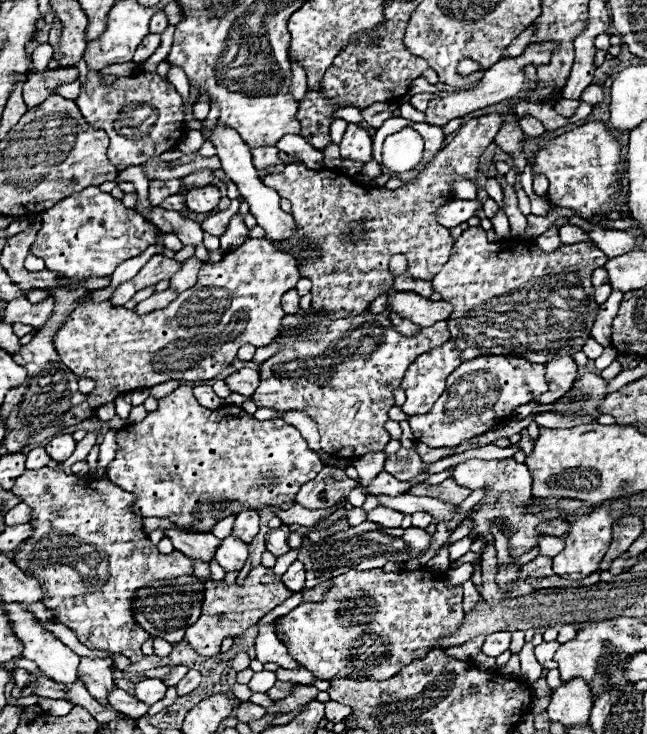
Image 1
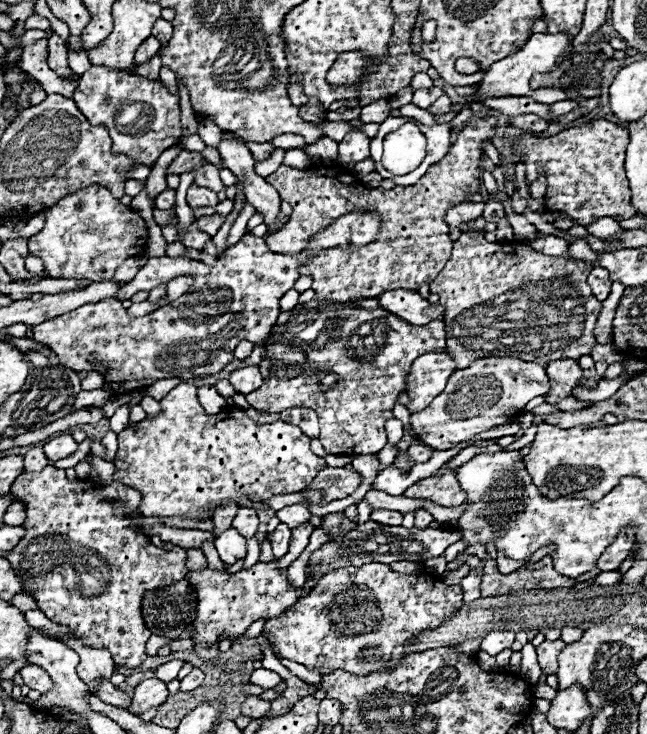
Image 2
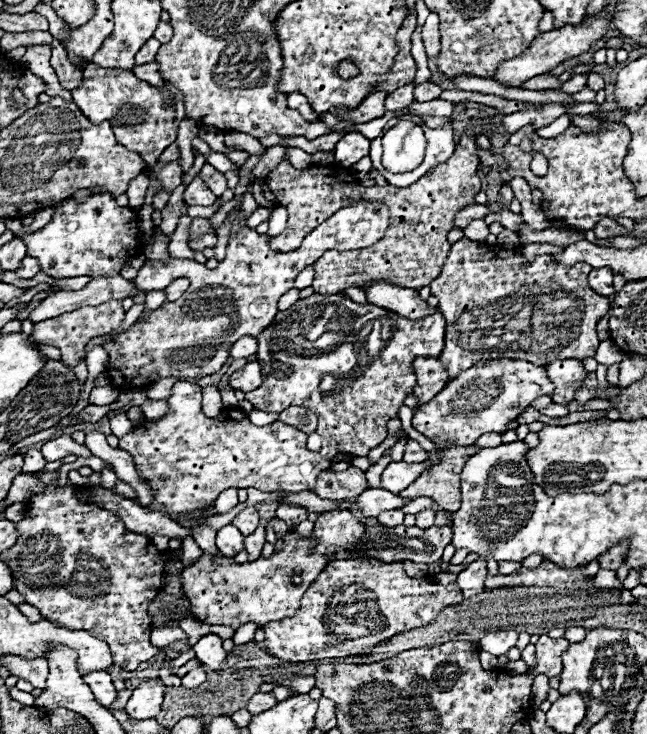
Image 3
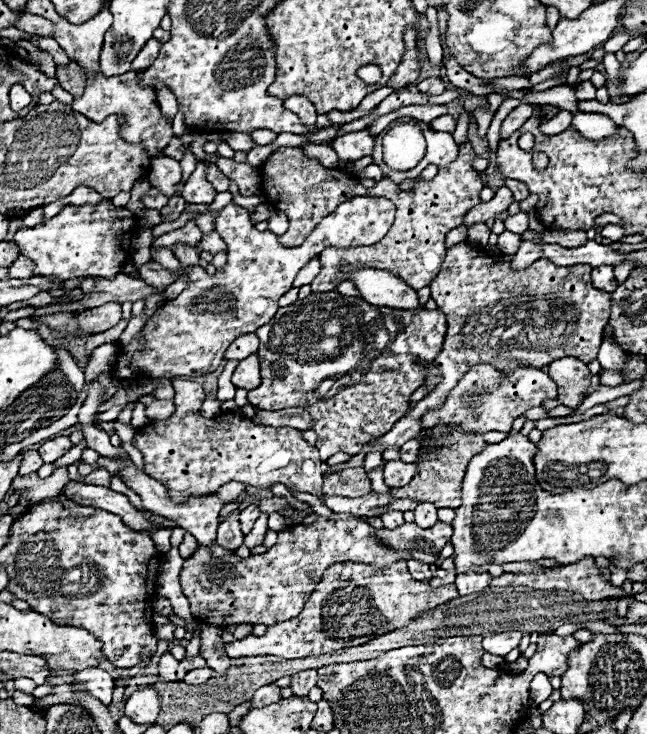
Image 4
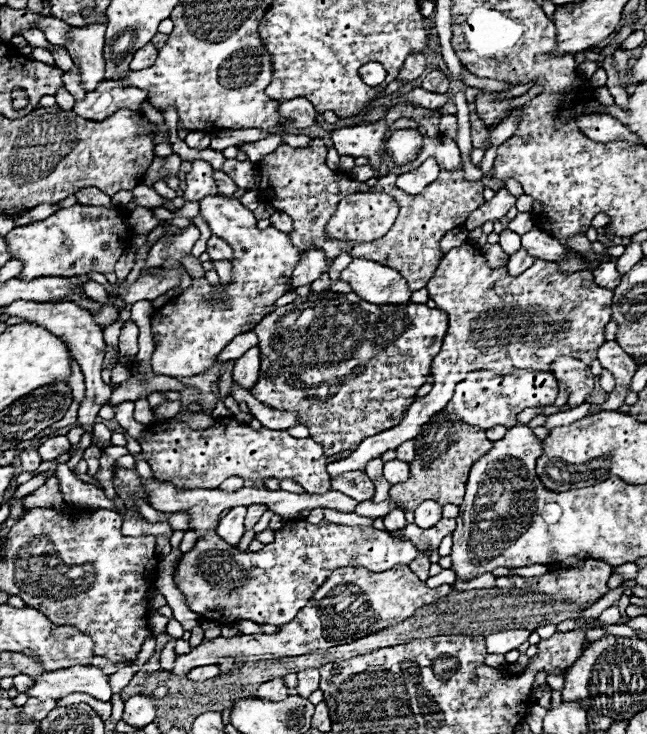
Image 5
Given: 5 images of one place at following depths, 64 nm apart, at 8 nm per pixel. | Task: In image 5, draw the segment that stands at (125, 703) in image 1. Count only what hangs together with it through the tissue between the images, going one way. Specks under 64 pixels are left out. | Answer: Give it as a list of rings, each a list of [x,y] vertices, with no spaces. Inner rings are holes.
[[[72,666],[42,672],[26,690],[28,696],[34,696],[38,700],[60,700],[74,692],[84,692],[104,702],[112,698],[108,676],[96,666]]]

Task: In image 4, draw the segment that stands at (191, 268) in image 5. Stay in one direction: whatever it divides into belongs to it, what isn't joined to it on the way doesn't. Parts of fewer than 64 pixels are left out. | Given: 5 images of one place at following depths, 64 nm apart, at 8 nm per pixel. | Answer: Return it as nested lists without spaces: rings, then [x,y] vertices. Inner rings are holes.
[[[180,246],[174,254],[176,254],[176,258],[178,258],[184,266],[200,266],[200,256],[196,254],[196,250],[194,250],[194,248]]]

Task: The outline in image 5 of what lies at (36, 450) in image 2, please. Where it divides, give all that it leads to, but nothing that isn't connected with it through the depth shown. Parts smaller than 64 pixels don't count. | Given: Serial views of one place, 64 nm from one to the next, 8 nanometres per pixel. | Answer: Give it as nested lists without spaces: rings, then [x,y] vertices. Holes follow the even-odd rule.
[[[22,450],[22,452],[18,454],[18,458],[20,458],[20,462],[22,462],[22,470],[26,470],[26,472],[38,470],[40,456],[38,456],[36,450]]]

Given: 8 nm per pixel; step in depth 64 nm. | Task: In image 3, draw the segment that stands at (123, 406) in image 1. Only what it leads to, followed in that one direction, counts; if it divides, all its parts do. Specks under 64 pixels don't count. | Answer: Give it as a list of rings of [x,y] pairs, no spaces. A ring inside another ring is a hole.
[[[124,414],[110,418],[110,426],[112,426],[112,434],[116,434],[116,436],[126,436],[134,428],[134,424]]]

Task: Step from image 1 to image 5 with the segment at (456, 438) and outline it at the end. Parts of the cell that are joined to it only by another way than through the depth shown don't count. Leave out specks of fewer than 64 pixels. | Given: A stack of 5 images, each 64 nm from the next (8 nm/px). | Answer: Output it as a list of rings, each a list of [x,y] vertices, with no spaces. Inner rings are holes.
[[[518,368],[516,372],[498,376],[486,370],[476,370],[476,372],[470,372],[460,384],[456,384],[456,392],[448,402],[448,406],[444,408],[444,412],[446,414],[456,412],[466,424],[480,426],[482,430],[488,430],[498,424],[512,428],[522,410],[530,406],[550,406],[554,404],[556,396],[558,396],[558,382],[552,376],[552,372]]]

